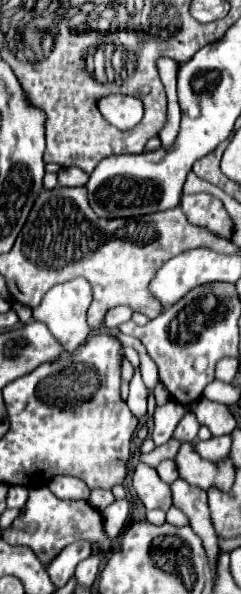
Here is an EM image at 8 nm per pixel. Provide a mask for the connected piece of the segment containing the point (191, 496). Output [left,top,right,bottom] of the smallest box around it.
[170,478,220,566]

